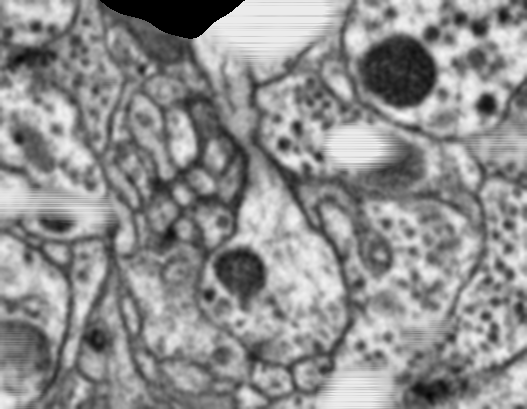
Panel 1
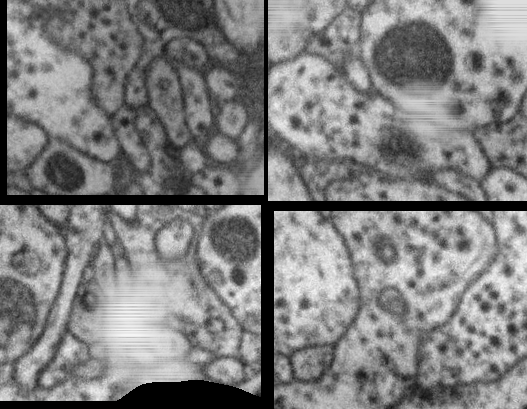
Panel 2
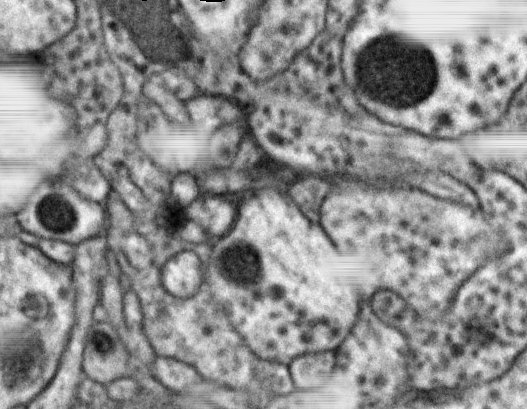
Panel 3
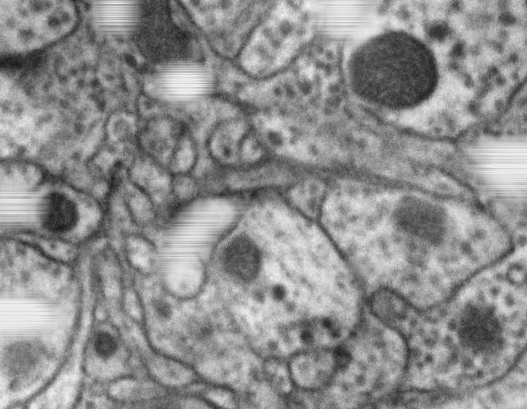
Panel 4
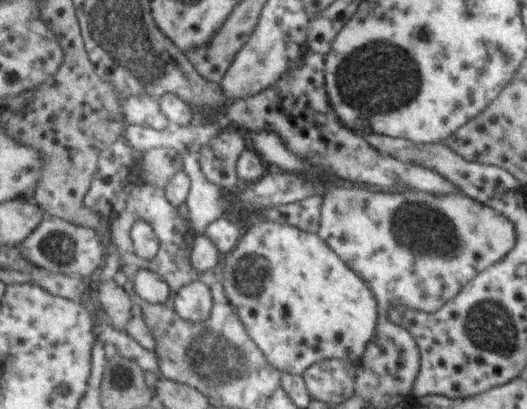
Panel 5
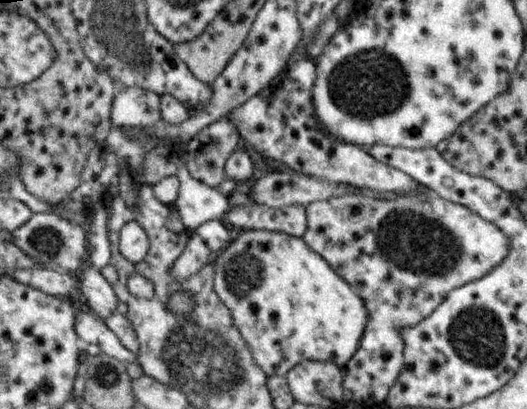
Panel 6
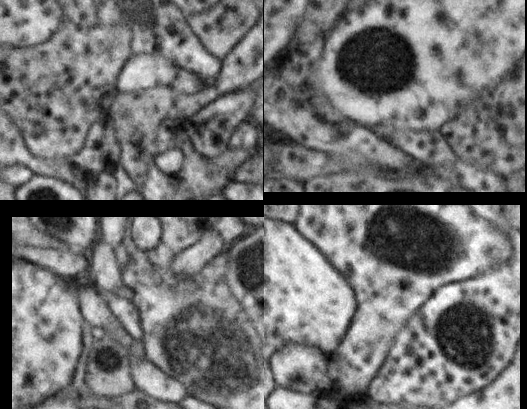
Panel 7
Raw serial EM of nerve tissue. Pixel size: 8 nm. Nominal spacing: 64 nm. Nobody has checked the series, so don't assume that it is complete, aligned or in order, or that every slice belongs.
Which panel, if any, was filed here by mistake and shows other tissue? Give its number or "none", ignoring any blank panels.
none

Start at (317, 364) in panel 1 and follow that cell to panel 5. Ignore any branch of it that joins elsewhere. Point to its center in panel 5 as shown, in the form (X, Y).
(331, 382)

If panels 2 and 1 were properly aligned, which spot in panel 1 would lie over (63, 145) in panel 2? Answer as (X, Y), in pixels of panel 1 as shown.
(52, 189)

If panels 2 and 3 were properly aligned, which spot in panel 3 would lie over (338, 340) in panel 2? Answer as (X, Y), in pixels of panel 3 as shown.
(336, 347)

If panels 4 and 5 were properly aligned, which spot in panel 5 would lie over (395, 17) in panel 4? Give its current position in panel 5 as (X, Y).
(377, 24)

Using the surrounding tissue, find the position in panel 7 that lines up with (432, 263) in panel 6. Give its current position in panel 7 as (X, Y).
(422, 258)

